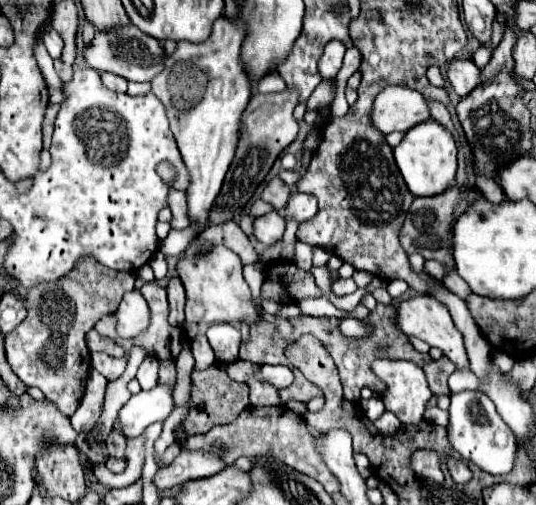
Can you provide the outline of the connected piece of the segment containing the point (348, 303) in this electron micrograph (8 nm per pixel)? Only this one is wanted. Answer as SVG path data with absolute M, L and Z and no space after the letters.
M357 289L353 295L345 295L345 297L341 299L341 305L335 305L335 307L341 309L341 311L345 311L345 313L351 313L351 311L359 305L359 301L363 299L365 293L367 293L365 289Z

